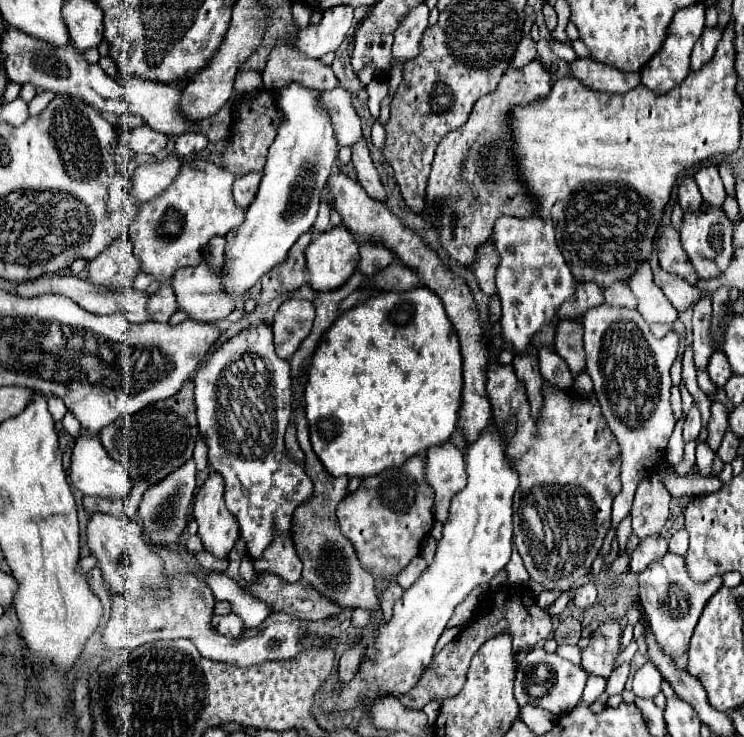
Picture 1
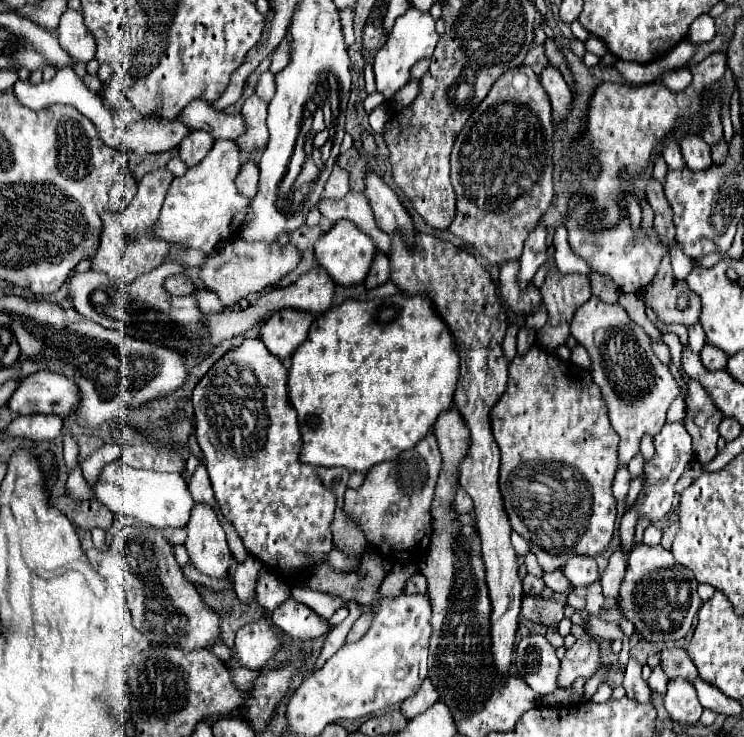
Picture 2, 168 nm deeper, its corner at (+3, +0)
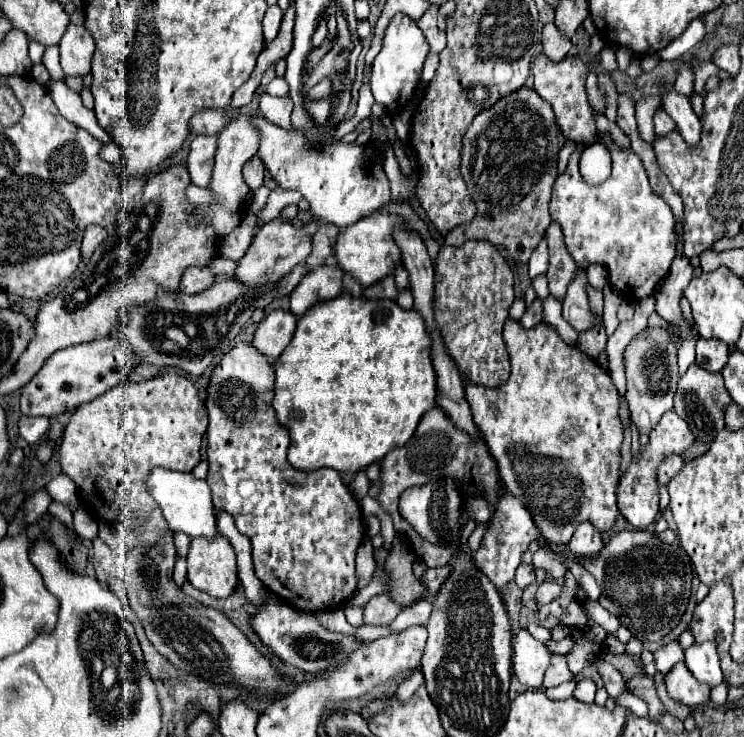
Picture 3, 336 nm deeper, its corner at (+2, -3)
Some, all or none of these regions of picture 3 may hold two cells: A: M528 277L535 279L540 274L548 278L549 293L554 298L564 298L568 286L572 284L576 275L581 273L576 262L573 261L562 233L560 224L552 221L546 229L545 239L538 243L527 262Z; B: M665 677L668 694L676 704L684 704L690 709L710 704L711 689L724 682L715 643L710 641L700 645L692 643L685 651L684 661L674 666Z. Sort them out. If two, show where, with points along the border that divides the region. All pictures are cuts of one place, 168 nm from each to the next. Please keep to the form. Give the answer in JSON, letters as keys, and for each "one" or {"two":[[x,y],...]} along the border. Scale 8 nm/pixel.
{"A":{"two":[[545,238],[548,251],[545,273]]},"B":{"two":[[684,661],[684,665],[691,674],[710,689]]}}

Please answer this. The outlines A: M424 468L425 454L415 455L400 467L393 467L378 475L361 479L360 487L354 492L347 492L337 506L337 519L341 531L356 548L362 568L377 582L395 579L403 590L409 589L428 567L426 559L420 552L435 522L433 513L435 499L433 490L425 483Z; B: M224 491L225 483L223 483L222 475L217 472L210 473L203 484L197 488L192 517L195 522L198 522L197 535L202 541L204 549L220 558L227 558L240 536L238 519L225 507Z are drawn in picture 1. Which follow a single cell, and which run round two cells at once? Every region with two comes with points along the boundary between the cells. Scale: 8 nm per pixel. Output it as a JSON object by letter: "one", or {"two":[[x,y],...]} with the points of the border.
{"A":{"two":[[419,555],[406,566],[394,578]]},"B":"one"}

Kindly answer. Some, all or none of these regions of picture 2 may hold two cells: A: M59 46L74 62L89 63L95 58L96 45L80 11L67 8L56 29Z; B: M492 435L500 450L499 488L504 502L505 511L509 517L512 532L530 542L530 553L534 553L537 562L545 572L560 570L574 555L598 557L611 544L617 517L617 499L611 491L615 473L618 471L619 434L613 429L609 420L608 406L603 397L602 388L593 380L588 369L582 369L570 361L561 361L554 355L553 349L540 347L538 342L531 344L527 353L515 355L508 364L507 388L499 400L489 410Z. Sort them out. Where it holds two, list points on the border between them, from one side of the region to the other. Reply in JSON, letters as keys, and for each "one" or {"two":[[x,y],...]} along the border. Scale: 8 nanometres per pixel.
{"A":"one","B":"one"}

